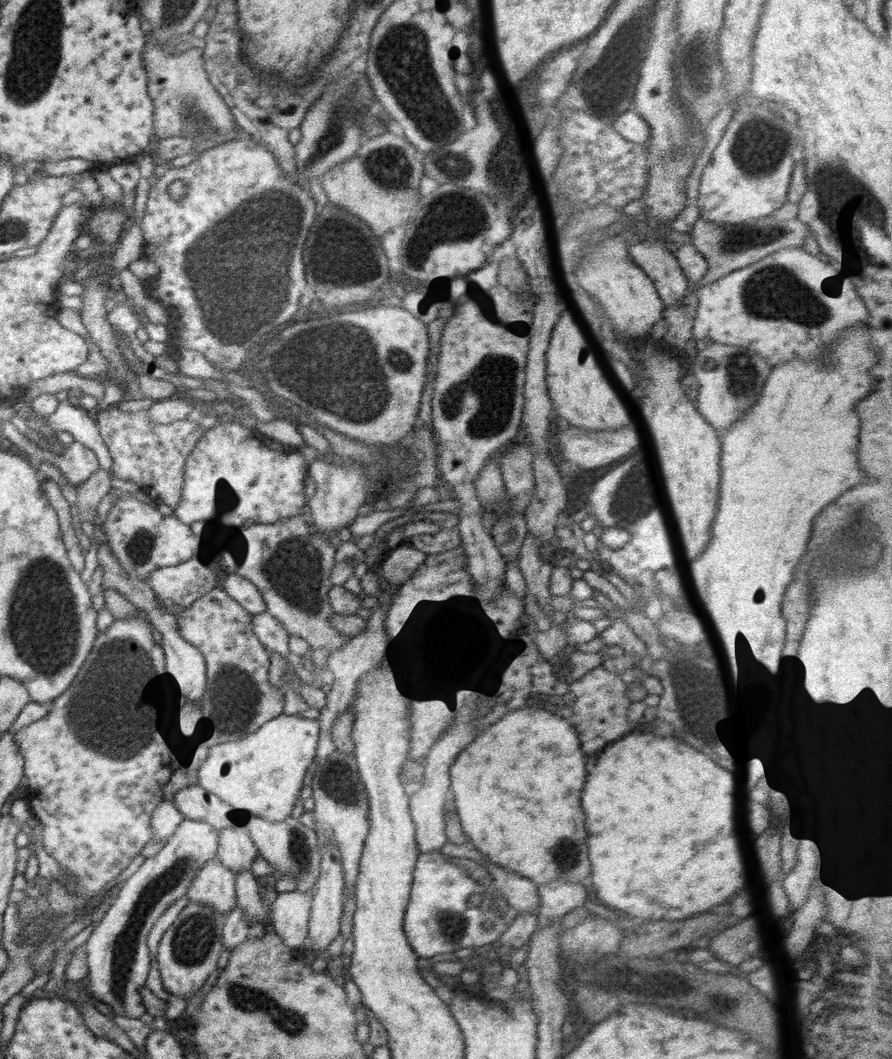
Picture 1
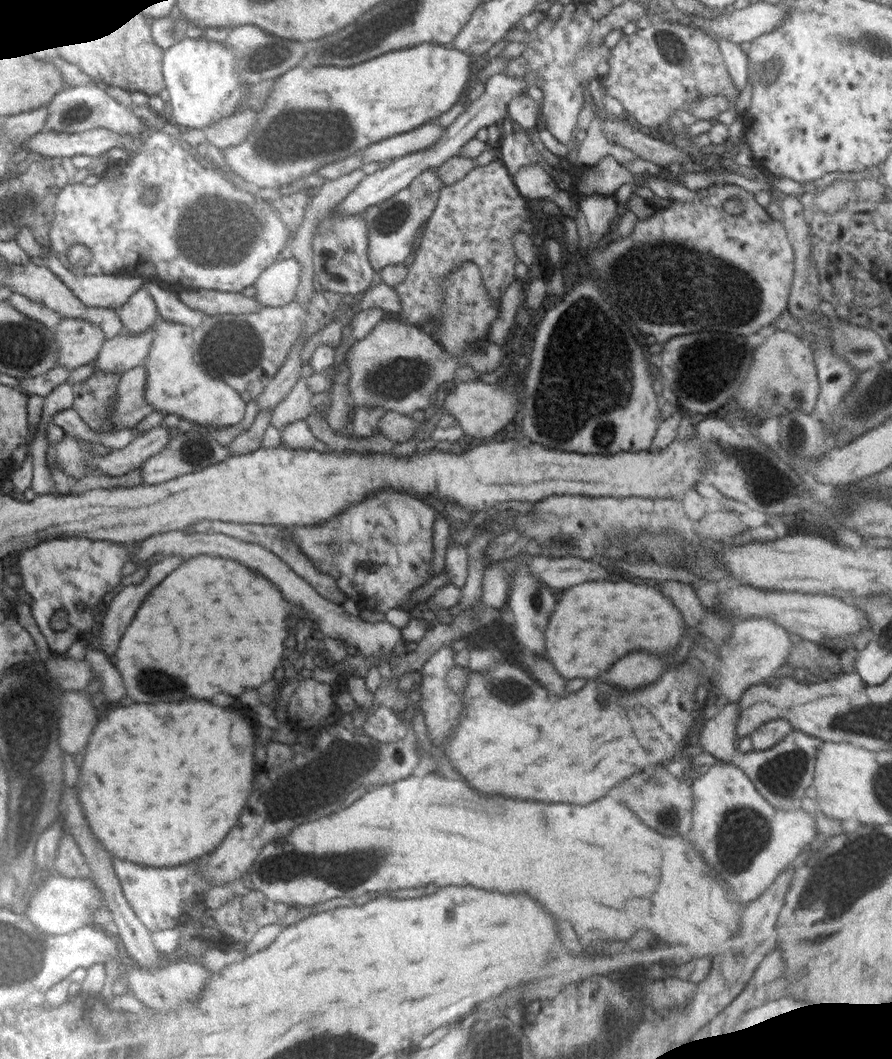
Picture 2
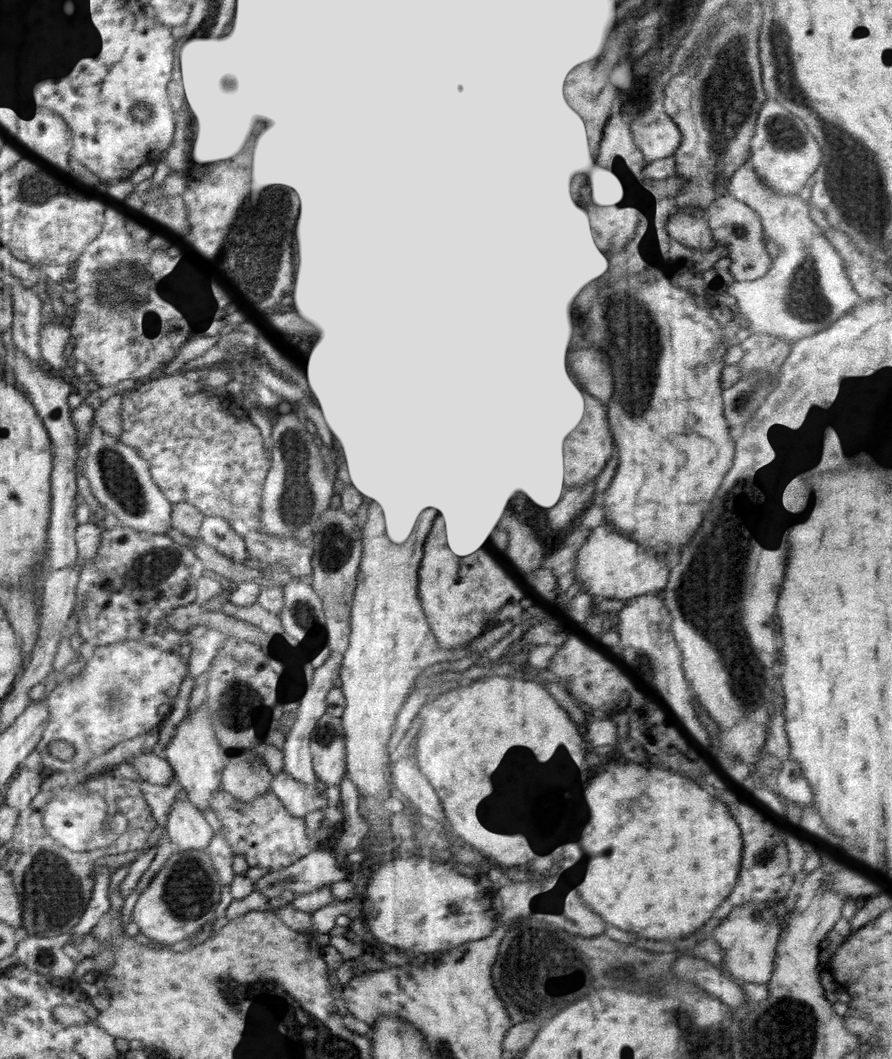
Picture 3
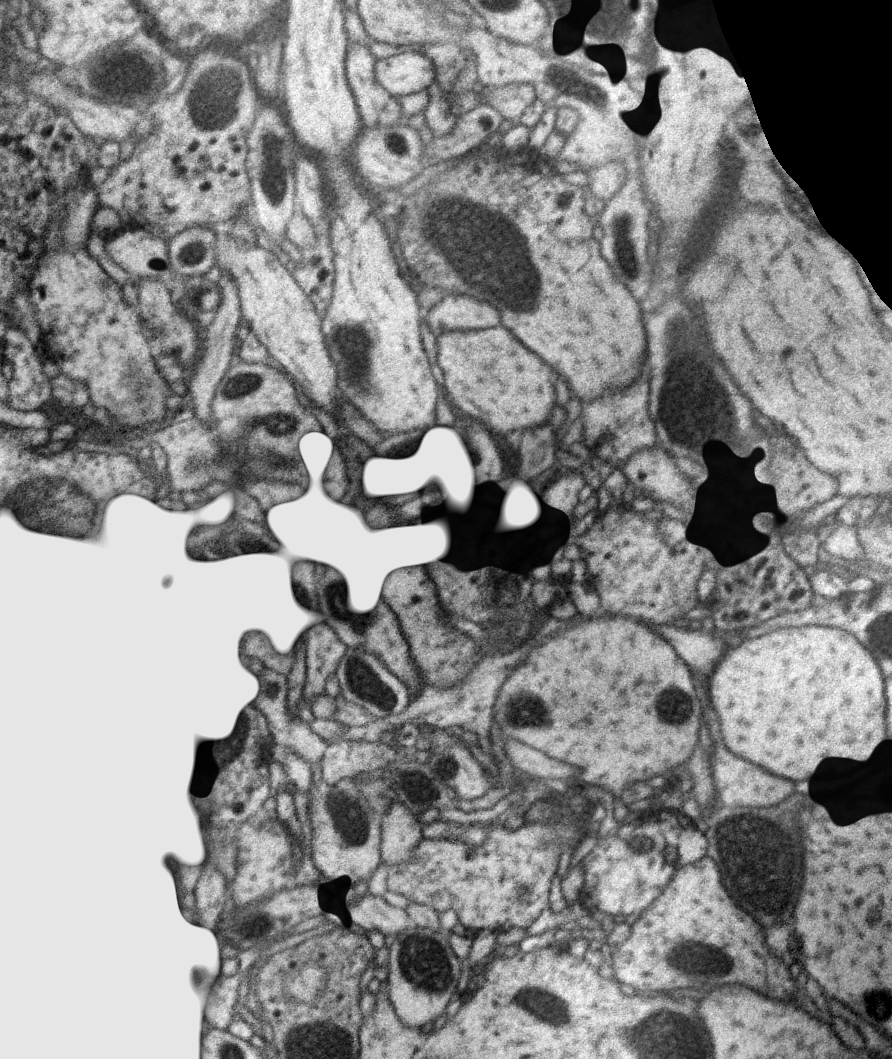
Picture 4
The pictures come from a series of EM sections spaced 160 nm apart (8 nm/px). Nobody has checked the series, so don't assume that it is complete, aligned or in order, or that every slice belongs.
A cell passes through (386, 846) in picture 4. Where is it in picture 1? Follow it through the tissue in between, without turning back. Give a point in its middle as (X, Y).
(290, 847)

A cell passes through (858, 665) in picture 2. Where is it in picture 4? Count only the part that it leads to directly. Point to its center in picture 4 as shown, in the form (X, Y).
(408, 73)

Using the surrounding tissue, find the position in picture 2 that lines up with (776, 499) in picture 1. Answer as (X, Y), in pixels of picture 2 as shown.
(536, 866)

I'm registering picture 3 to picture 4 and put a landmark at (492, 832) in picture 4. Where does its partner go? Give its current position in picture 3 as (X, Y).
(321, 801)

